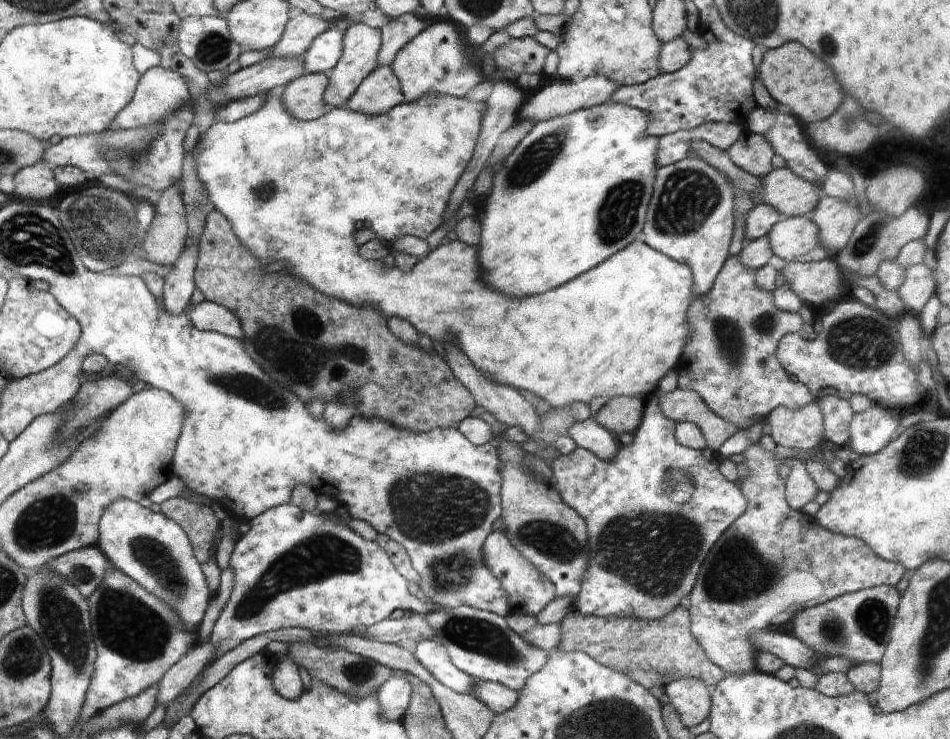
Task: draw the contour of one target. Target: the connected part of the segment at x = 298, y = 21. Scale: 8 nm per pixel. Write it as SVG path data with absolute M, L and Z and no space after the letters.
M306 13L292 18L284 28L284 34L279 42L276 42L274 50L266 57L278 56L278 58L296 58L303 56L312 44L312 40L329 30L331 24L324 21L321 16Z

